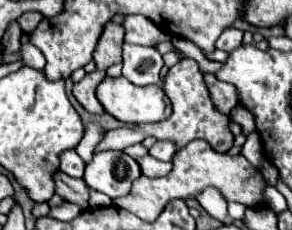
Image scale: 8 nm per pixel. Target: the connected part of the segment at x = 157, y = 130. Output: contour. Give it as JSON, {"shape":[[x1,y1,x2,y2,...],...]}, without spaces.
{"shape":[[186,58,186,60,180,60,176,66,172,66,168,70,168,74,164,76,164,92,166,92,166,96,172,102,172,114,170,114,170,118,166,118,164,122,154,122,154,124,138,124,134,128,110,130,110,132,106,132,104,140,98,144,96,152,98,150,122,150,126,146,142,142,148,136,154,136,158,140,172,140,172,142,176,142,178,148,184,148,188,142,192,142,196,138,206,140,212,146,212,150,216,150,216,152,226,152,226,150,232,148,234,136,228,130,230,118,224,116,224,114,220,114,214,108,196,60]]}

